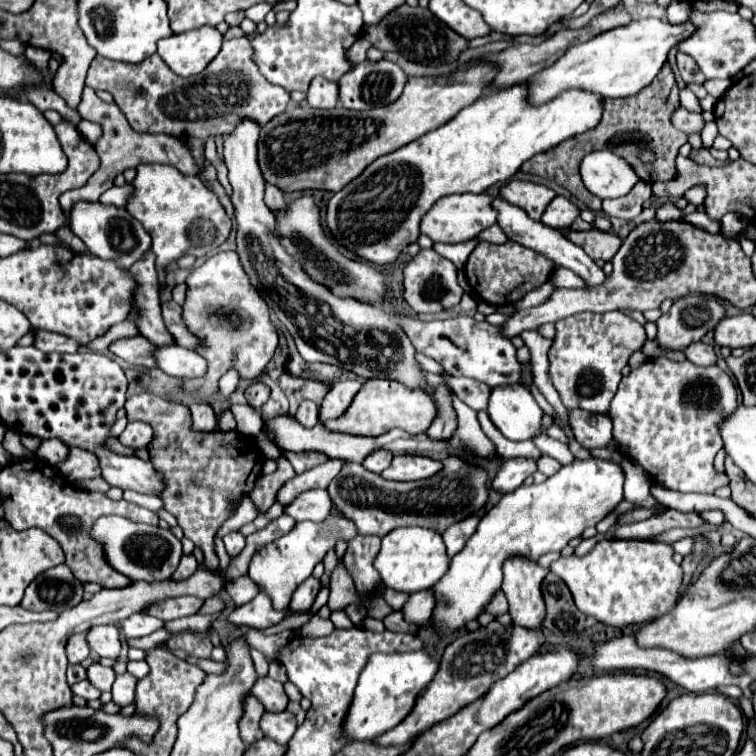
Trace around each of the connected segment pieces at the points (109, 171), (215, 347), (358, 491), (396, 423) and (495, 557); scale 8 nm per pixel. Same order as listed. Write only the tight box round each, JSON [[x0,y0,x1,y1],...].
[[60,88,202,216],[184,250,278,396],[328,456,488,536],[322,380,436,436],[430,458,624,638]]

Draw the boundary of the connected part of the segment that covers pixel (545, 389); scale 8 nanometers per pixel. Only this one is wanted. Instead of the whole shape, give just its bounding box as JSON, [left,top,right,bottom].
[520,330,570,426]

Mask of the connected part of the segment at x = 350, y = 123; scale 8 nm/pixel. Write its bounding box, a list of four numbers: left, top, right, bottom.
[258,64,496,194]

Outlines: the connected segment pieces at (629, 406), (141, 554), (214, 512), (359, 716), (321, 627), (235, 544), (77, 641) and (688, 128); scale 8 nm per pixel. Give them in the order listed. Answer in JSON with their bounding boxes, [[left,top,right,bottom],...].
[[608,358,736,494],[92,516,182,580],[124,392,264,568],[342,650,438,742],[294,614,334,636],[224,532,246,556],[66,634,90,664],[672,108,704,134]]

